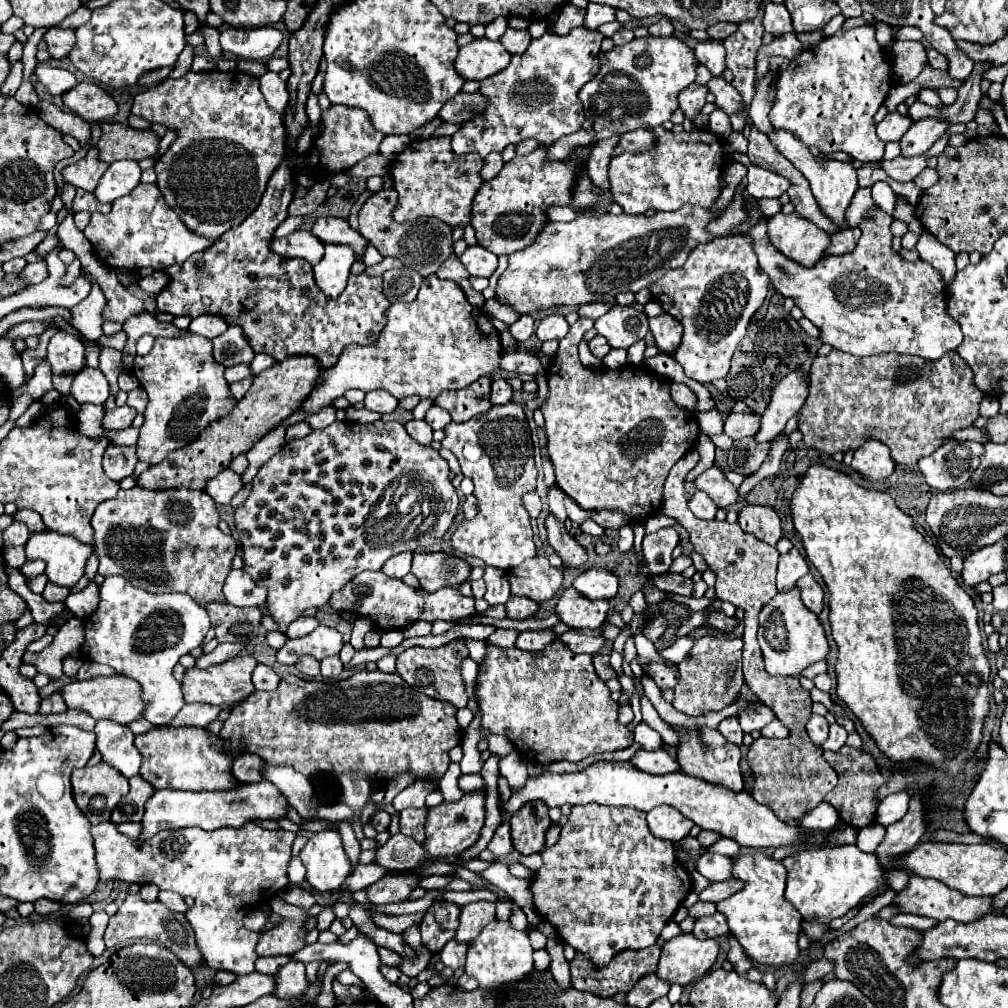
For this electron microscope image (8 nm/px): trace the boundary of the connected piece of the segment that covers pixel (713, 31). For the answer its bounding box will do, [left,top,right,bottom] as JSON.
[706,22,738,40]

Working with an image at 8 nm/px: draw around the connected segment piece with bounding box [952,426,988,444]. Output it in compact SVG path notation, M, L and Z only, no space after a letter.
M970 426L970 428L966 428L966 430L958 432L958 434L954 434L952 438L956 438L956 440L978 440L980 444L984 444L984 442L988 440L988 434L986 434L986 430L982 430L982 428Z

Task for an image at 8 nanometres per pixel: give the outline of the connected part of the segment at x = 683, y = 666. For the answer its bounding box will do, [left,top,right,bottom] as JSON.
[674,632,744,716]

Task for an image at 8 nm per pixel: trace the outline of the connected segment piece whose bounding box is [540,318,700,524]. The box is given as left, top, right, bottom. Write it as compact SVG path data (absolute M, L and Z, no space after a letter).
M578 318L578 322L570 326L568 336L560 340L560 348L546 368L548 398L540 410L546 420L548 452L556 468L556 486L584 510L622 512L630 524L642 524L660 514L664 480L680 456L694 448L700 434L698 420L694 412L680 408L672 400L672 382L658 376L648 366L622 366L618 370L582 366L578 360L578 344L582 334L592 326L594 320Z

